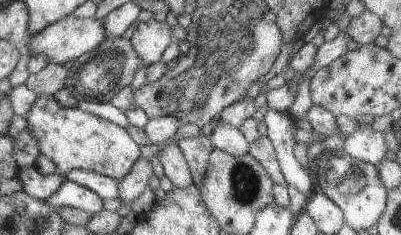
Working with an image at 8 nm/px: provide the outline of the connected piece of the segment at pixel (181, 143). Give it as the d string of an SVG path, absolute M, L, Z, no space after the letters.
M199 134L194 137L179 139L176 142L185 155L186 163L190 167L193 185L199 190L206 173L206 166L209 162L213 144L210 142L209 137Z

